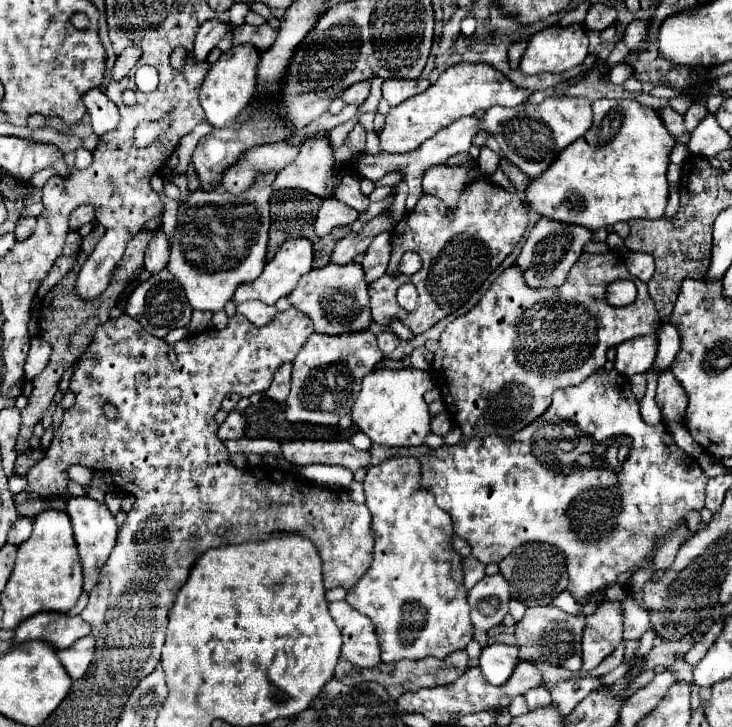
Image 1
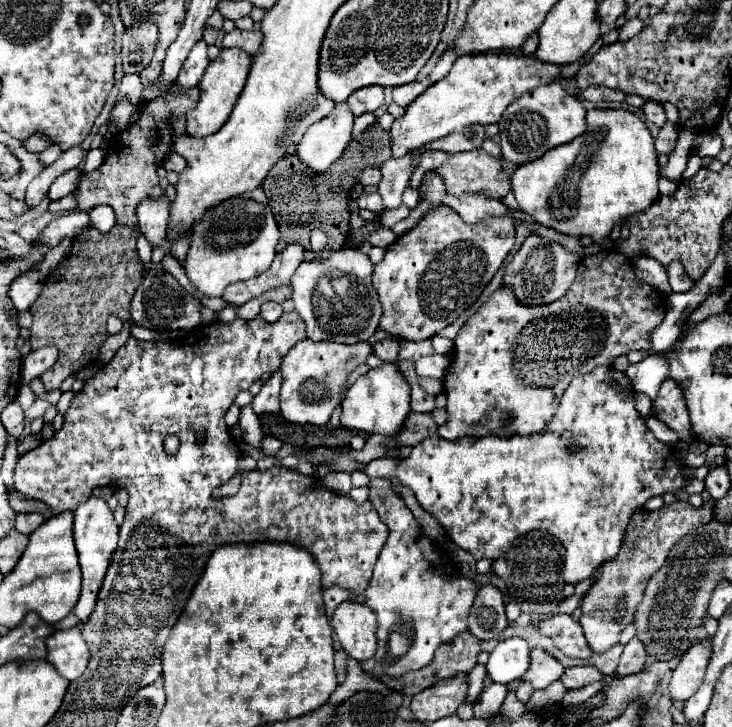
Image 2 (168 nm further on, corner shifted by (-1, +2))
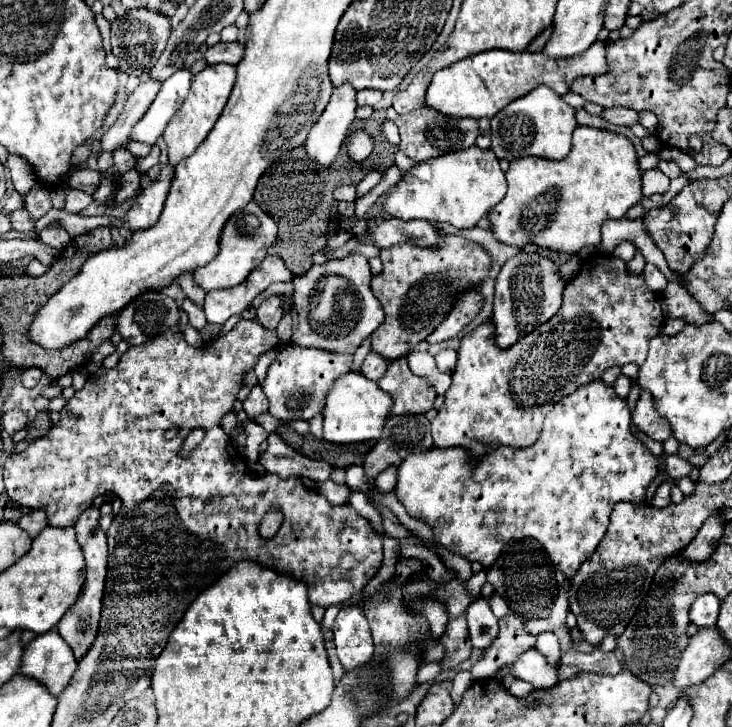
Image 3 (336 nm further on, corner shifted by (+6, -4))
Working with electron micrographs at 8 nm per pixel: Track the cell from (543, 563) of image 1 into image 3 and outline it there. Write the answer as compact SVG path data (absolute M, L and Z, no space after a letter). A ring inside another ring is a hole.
M531 538L509 542L503 548L497 564L487 568L487 580L495 586L497 594L505 598L511 612L521 616L523 620L549 616L553 602L557 598L557 592L559 592L553 562L549 560L545 548L537 540L531 540Z

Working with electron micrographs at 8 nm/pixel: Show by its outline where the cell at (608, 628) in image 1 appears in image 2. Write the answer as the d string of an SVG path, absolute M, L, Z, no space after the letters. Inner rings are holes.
M706 500L700 508L694 508L690 502L672 502L664 504L662 508L654 512L646 512L646 508L636 510L636 514L630 518L630 524L624 534L624 542L616 554L616 558L608 558L600 570L596 580L592 582L592 588L582 598L582 618L580 624L584 628L586 640L594 652L606 652L610 646L614 646L620 640L620 632L624 626L628 626L634 620L634 612L638 604L642 602L648 578L660 570L660 566L666 562L666 556L670 548L684 538L688 532L696 530L698 526L708 524L714 518L714 500ZM618 598L624 598L624 616L618 616L618 608L622 604L616 604Z

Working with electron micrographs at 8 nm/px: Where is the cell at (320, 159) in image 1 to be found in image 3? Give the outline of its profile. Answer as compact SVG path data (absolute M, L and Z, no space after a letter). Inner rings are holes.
M349 84L335 88L325 112L309 130L303 146L313 162L321 166L335 162L345 138L349 136L349 126L355 120L355 110L355 90Z

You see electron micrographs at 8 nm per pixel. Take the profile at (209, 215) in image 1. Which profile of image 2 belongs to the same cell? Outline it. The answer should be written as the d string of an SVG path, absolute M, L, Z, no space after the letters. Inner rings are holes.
M256 188L252 192L246 192L242 196L230 198L226 202L222 202L222 206L212 208L192 230L190 234L190 250L186 256L186 274L192 280L192 284L198 288L198 292L202 296L222 296L224 288L232 282L238 280L246 280L246 278L254 278L262 272L266 272L276 256L276 244L280 240L280 230L278 224L274 220L274 214L268 208L268 200L262 192L262 188Z

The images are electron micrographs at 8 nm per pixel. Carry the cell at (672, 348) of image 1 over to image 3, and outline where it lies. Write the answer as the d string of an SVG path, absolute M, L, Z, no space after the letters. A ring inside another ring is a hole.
M619 376L617 378L617 382L613 384L613 388L615 388L615 392L619 394L619 396L623 396L623 398L627 398L627 394L629 394L629 390L633 388L633 380L629 378L629 376Z

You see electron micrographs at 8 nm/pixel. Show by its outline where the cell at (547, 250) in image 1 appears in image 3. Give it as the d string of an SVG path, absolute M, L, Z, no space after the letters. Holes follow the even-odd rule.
M525 252L515 254L503 264L497 276L495 304L493 304L493 324L497 330L497 344L501 348L511 346L513 342L517 342L519 336L535 330L539 324L547 322L559 310L565 280L557 276L557 268L561 266L551 258L543 256L531 258Z

